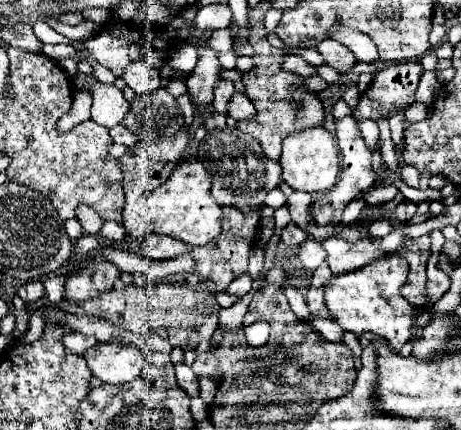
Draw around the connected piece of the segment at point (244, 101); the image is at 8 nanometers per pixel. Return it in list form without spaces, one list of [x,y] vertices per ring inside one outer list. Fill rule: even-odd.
[[[235,92],[233,98],[229,100],[229,116],[233,116],[235,120],[247,120],[255,116],[255,106],[251,104],[251,100],[245,94]]]

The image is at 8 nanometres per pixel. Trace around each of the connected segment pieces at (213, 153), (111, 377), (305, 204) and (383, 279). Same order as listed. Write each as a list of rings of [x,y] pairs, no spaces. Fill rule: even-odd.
[[[235,128],[207,132],[207,136],[199,142],[197,158],[211,172],[213,176],[211,194],[215,202],[221,206],[235,206],[235,208],[241,208],[243,212],[259,210],[265,204],[265,194],[281,182],[279,162],[263,158],[263,154],[259,152],[259,142]],[[247,156],[259,156],[263,160],[263,166],[259,170],[251,170]]]
[[[97,344],[83,358],[87,360],[93,376],[105,384],[131,382],[141,374],[145,366],[141,348],[131,344]]]
[[[293,192],[293,194],[287,198],[287,204],[289,204],[289,210],[291,210],[293,222],[301,224],[301,228],[307,228],[307,232],[311,232],[311,236],[315,236],[317,240],[321,240],[319,234],[317,234],[315,224],[311,222],[309,212],[307,212],[313,202],[315,202],[315,200],[313,200],[313,194],[309,194],[309,192],[307,192],[307,194],[305,194],[305,192]]]
[[[399,254],[377,258],[353,272],[333,276],[329,284],[325,284],[325,304],[343,330],[353,332],[357,338],[365,332],[373,332],[389,340],[391,348],[399,352],[399,348],[411,338],[413,324],[413,306],[401,296],[407,274],[409,268]]]

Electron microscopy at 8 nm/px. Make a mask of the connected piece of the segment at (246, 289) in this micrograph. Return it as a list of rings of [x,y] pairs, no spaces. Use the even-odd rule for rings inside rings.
[[[243,274],[243,276],[235,278],[235,280],[229,284],[229,288],[225,290],[225,294],[235,296],[235,298],[243,298],[245,294],[251,292],[251,282],[253,282],[251,276],[249,276],[249,274]]]

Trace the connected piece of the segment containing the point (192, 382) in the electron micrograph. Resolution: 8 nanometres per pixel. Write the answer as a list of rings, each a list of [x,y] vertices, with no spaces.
[[[177,364],[175,366],[175,372],[177,372],[177,384],[187,392],[187,394],[197,394],[199,392],[199,380],[197,376],[193,374],[193,370],[187,366],[187,364]]]

